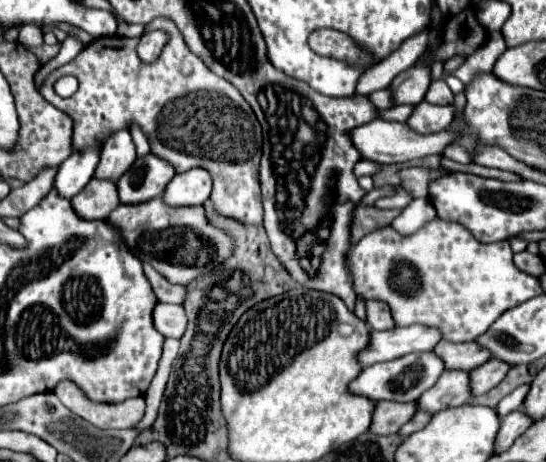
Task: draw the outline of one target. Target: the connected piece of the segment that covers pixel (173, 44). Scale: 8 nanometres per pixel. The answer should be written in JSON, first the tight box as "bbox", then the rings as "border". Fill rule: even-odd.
{"bbox":[39,19,263,225],"border":[[[155,19],[151,25],[145,27],[145,31],[155,31],[155,29],[167,31],[169,41],[165,43],[161,55],[153,63],[143,63],[139,59],[137,37],[127,39],[127,37],[113,35],[107,39],[95,39],[93,43],[89,43],[89,47],[83,47],[83,51],[71,63],[53,71],[45,79],[39,93],[51,105],[55,105],[57,109],[61,109],[73,119],[73,151],[101,149],[103,143],[115,131],[137,125],[149,139],[151,153],[169,161],[177,173],[185,173],[193,167],[201,167],[209,171],[209,175],[213,177],[213,191],[209,199],[219,215],[247,223],[247,225],[259,225],[263,221],[261,191],[259,191],[261,125],[253,109],[229,81],[225,81],[223,77],[217,77],[201,59],[197,59],[197,55],[189,51],[189,47],[183,41],[183,35],[177,31],[177,27],[173,27],[173,23],[169,23],[169,19]],[[61,75],[75,75],[79,79],[79,89],[69,99],[59,97],[53,89],[53,83]]]}

